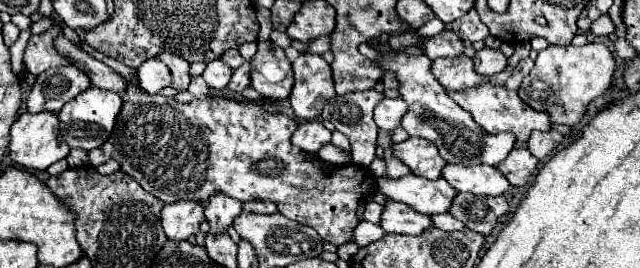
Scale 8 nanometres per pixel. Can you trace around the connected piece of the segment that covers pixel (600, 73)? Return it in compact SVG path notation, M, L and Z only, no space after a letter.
M587 43L583 47L549 45L537 55L535 67L525 77L525 81L521 81L517 93L535 111L547 109L551 123L563 123L573 127L581 121L581 115L587 109L587 105L609 89L613 71L615 59L603 43Z

